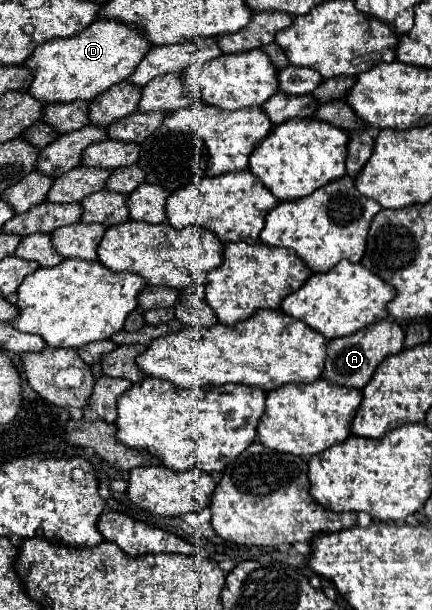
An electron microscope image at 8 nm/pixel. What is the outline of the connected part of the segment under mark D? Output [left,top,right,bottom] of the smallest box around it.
[24,19,150,103]

